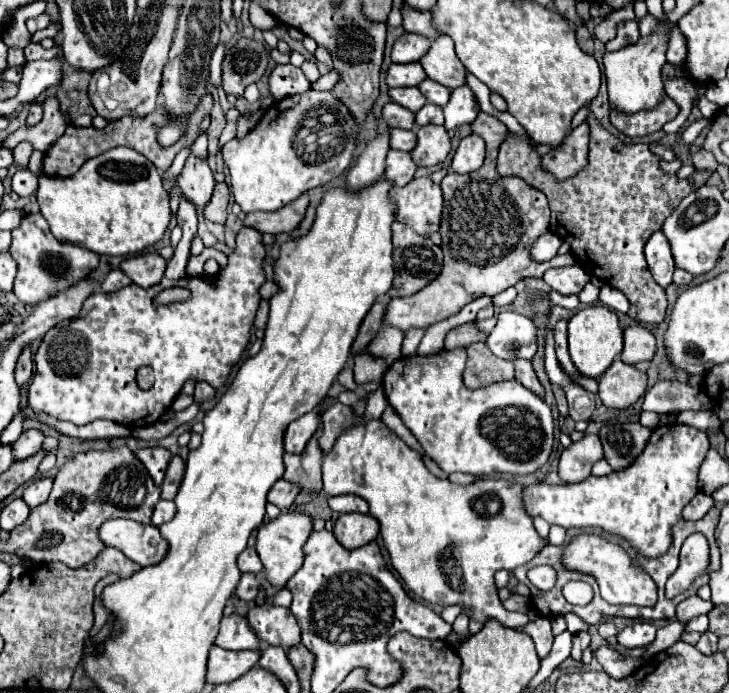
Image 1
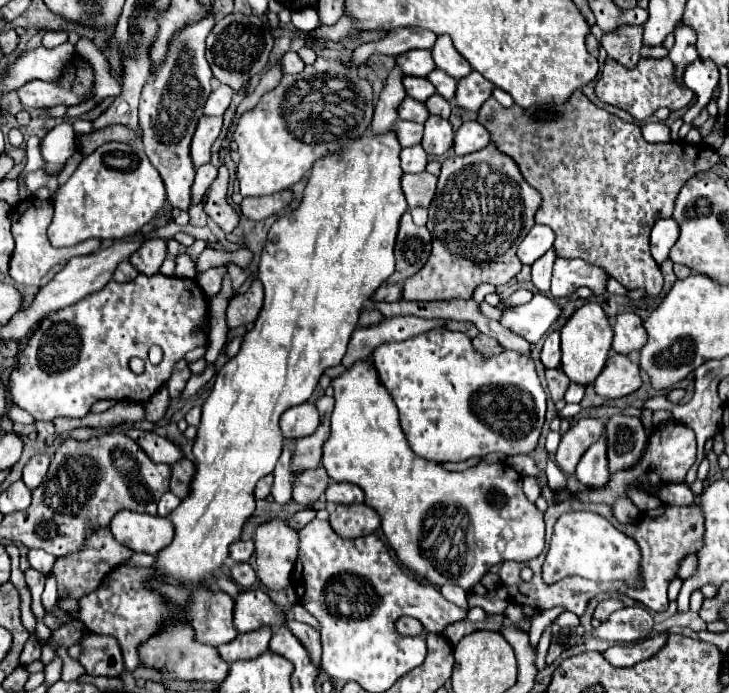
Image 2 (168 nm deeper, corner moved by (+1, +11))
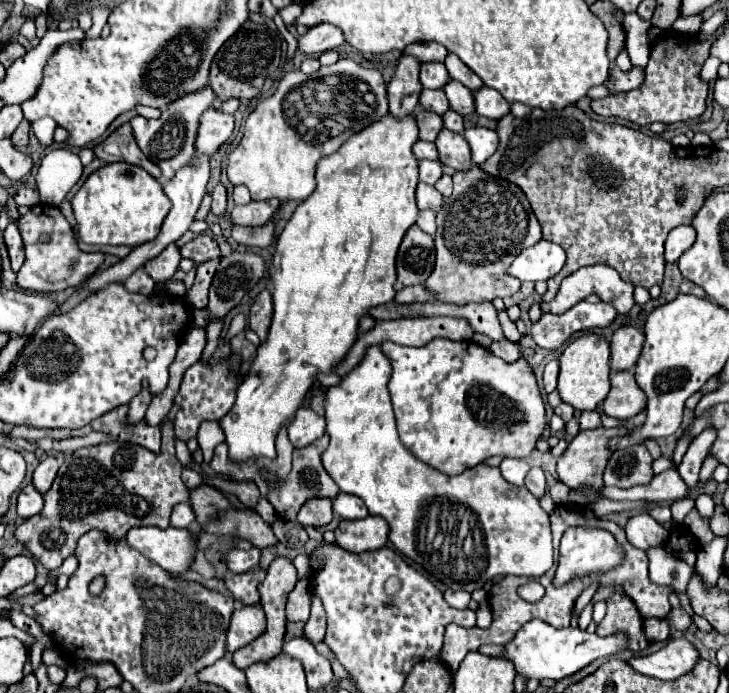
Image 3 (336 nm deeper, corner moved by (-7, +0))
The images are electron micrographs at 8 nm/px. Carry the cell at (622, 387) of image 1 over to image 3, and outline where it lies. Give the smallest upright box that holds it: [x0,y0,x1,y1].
[601,372,645,420]

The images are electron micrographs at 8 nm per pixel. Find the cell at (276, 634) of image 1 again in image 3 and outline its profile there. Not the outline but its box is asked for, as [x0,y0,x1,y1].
[227,604,265,654]

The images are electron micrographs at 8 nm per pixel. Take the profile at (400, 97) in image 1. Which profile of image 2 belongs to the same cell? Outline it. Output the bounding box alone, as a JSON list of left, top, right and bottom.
[403,77,435,101]

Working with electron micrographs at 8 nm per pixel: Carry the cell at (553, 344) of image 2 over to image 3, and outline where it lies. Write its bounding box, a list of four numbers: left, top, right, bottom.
[543,360,559,394]

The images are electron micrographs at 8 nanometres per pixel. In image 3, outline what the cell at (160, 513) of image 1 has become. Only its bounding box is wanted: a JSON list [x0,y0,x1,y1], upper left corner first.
[171,502,195,528]

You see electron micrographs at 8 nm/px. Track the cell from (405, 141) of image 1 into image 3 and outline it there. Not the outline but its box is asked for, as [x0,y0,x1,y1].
[413,140,439,160]

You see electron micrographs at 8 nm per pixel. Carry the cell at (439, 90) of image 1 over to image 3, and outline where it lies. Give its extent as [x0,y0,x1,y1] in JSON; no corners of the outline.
[445,80,475,116]

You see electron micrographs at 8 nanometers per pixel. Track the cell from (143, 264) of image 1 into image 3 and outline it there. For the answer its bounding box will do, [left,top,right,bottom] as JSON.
[145,244,181,282]

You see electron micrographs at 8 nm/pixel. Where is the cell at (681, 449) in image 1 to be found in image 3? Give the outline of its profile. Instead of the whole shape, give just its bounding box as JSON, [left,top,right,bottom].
[555,528,623,584]

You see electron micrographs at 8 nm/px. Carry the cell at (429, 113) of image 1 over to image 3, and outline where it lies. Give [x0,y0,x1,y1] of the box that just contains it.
[443,110,463,132]

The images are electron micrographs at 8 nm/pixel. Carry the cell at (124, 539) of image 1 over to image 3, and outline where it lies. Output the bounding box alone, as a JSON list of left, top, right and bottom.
[125,526,197,574]

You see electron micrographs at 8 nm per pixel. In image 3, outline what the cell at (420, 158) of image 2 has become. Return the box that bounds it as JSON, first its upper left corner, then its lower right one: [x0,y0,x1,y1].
[419,160,443,184]

